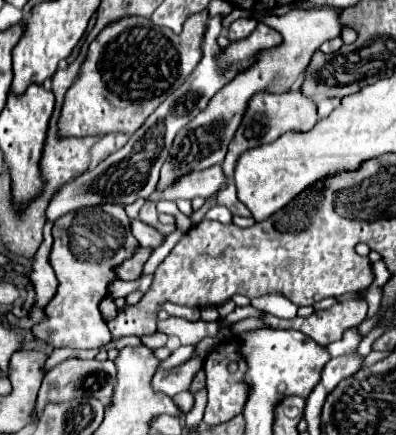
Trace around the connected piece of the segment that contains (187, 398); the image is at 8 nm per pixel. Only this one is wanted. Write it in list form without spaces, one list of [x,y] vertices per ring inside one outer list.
[[[182,392],[182,394],[178,394],[178,398],[172,398],[172,400],[174,400],[174,404],[178,404],[178,410],[182,412],[182,416],[188,414],[194,406],[194,396],[190,392]]]

